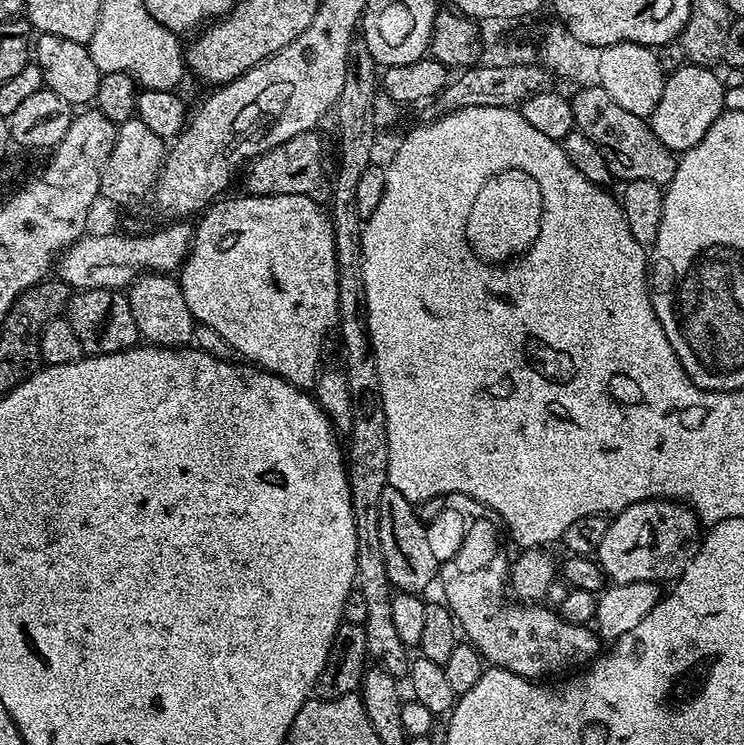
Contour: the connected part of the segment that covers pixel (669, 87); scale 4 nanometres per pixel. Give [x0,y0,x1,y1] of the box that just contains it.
[650,62,726,154]

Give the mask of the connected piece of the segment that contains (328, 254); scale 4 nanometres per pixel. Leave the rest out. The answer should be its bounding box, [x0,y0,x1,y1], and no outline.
[178,194,340,390]

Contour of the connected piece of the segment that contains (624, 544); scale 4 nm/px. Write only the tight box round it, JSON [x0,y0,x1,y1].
[594,500,702,584]

